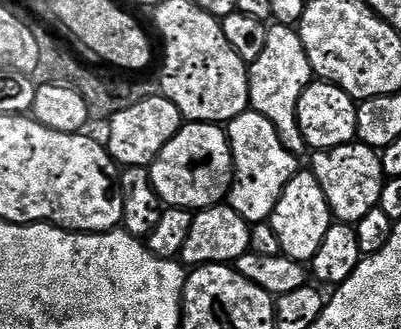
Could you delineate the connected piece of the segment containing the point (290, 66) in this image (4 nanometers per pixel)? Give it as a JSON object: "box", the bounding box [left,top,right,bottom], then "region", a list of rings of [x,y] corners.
{"box":[249,25,313,156],"region":[[[272,25],[265,48],[257,60],[250,63],[249,76],[250,109],[256,110],[265,120],[277,128],[285,148],[296,156],[308,153],[309,147],[297,120],[297,104],[301,100],[301,92],[313,81],[309,56],[305,52],[305,44],[301,44],[301,36],[295,26]]]}

